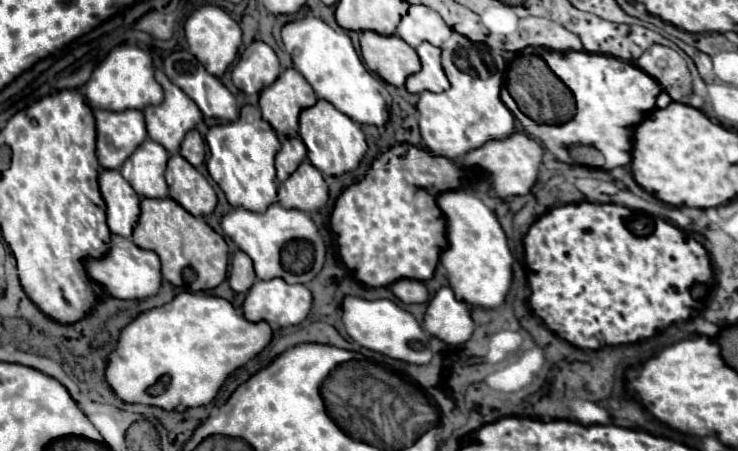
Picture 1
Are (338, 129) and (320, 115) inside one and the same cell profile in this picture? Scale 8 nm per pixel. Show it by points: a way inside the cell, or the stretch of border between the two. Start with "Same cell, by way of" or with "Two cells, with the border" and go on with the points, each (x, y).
Same cell, by way of (330, 118)

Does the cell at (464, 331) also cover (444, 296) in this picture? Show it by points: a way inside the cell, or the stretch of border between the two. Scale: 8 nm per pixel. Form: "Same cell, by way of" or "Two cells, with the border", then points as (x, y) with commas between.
Same cell, by way of (442, 311)

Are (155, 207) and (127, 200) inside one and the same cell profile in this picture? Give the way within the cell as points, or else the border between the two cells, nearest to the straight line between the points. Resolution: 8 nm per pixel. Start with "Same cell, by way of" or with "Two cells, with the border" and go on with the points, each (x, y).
Two cells, with the border (130, 237), (132, 235), (132, 232), (134, 231), (134, 228), (136, 227), (138, 218), (140, 217), (141, 197)

